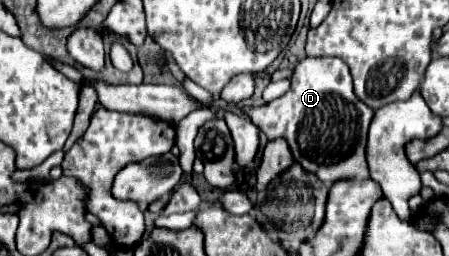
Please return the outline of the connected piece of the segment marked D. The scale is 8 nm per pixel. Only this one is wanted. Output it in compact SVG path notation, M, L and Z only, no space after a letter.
M304 57L292 71L290 89L266 107L248 107L248 115L268 139L286 137L294 159L320 181L332 185L342 177L368 177L364 147L374 111L354 95L350 69L342 59Z

